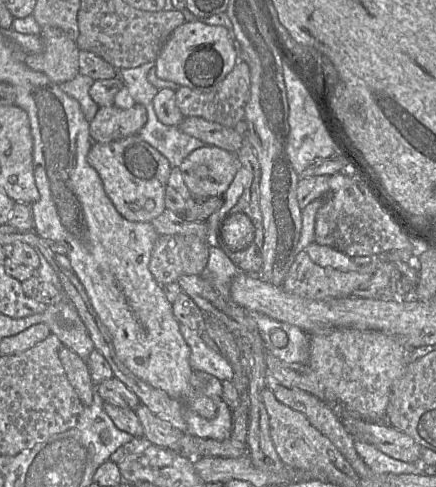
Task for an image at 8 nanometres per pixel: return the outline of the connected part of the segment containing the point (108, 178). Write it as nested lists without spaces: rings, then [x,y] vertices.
[[[137,135],[105,144],[93,143],[87,161],[98,173],[116,210],[128,221],[151,222],[166,209],[165,190],[171,166],[158,150]]]

